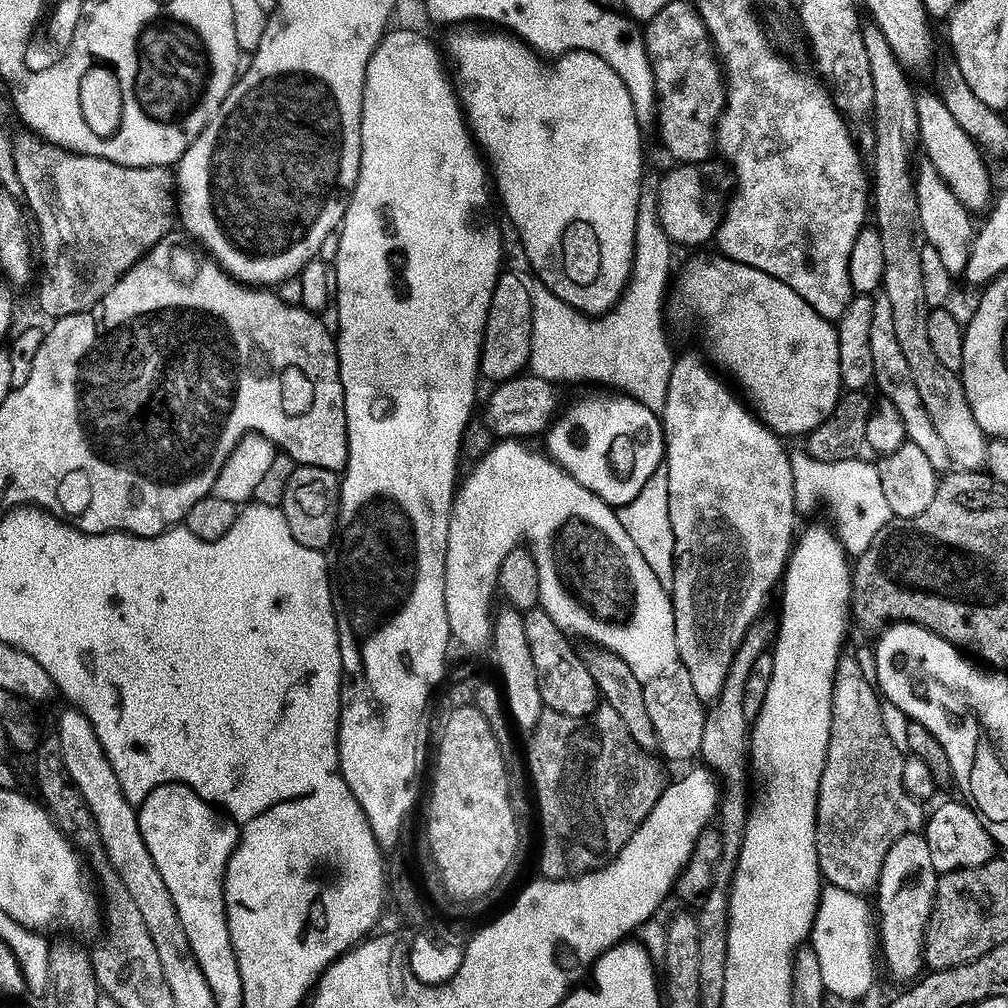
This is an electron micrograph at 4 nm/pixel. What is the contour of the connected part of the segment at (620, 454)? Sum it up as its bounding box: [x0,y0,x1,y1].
[543,394,664,506]

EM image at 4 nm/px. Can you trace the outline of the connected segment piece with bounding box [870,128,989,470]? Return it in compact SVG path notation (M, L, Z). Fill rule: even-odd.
M880 128L880 180L871 178L870 180L870 200L874 205L874 212L876 208L876 221L874 221L874 227L876 233L880 235L880 241L882 242L882 262L884 263L884 279L882 281L882 295L886 298L890 298L890 311L894 316L894 334L898 337L898 346L902 350L903 356L906 357L906 366L910 366L910 375L914 378L914 386L918 386L918 395L922 398L922 406L926 410L926 414L930 416L930 422L934 424L934 430L938 430L938 434L942 438L942 442L946 445L946 450L950 454L953 465L960 470L977 470L976 468L983 469L985 467L985 460L987 458L987 446L989 437L984 435L984 431L978 426L978 422L974 422L974 414L970 410L968 405L968 399L964 393L964 385L960 382L960 377L955 372L951 372L942 366L942 363L938 362L937 355L935 355L930 348L929 339L926 334L926 326L928 324L927 315L921 314L920 311L926 308L926 301L924 298L924 291L922 290L922 254L921 248L925 247L925 239L921 236L922 225L919 222L918 204L915 198L915 192L913 190L913 180L904 180L904 164L900 164L900 132L892 132L892 128Z

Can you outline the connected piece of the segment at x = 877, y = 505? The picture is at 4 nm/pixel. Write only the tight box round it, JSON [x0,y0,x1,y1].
[790,446,893,558]

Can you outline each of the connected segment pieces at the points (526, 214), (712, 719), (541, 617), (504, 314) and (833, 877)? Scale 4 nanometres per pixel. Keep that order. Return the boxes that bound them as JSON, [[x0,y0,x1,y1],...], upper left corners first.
[[442,22,644,314],[698,622,770,784],[523,606,598,716],[480,271,532,382],[814,655,926,896]]

